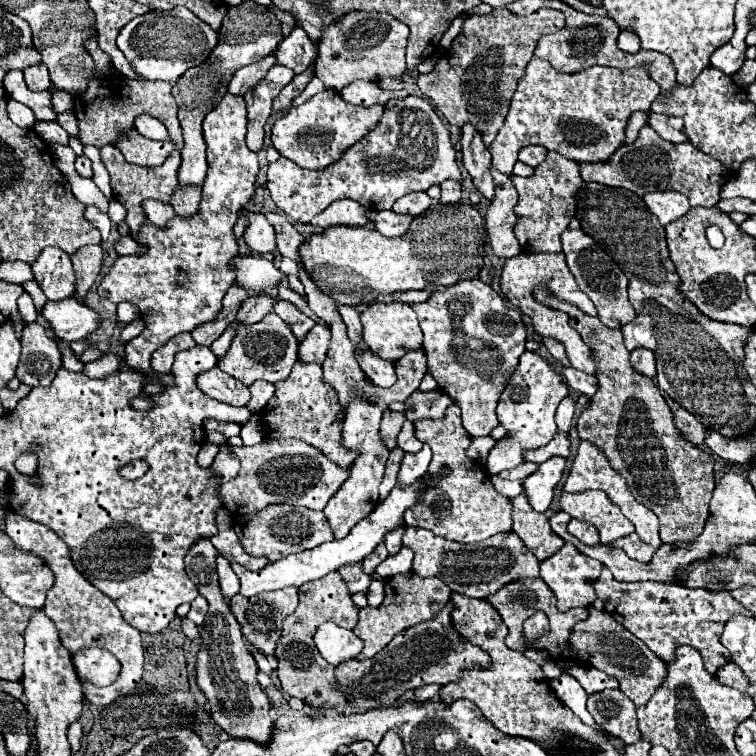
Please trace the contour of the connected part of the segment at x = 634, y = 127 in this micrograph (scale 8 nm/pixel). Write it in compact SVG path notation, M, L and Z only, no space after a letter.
M635 112L635 114L629 118L627 128L625 128L625 140L627 140L627 142L635 142L641 126L647 122L647 116L649 116L647 112Z

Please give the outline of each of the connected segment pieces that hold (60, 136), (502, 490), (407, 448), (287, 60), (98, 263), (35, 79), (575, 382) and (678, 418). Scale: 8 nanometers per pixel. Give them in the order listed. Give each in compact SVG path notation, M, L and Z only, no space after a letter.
M57 120L35 122L35 132L39 132L39 136L43 136L43 140L49 144L69 144L69 134L59 126Z
M495 480L495 482L493 482L493 486L495 486L495 490L497 490L499 494L503 494L503 496L507 496L507 498L513 498L513 496L517 496L519 492L523 492L523 490L521 490L521 482Z
M405 420L399 436L397 436L397 446L403 450L403 452L419 452L421 450L421 442L415 438L415 428L413 428L413 422Z
M293 28L293 32L287 38L283 38L283 42L277 46L273 56L277 64L287 66L295 74L299 74L315 62L317 46L313 46L311 40L307 40L307 34L301 28Z
M101 244L97 246L83 246L79 252L71 256L73 268L75 268L75 278L77 278L77 290L75 298L83 298L87 290L95 284L101 268L103 268L103 248Z
M43 62L35 64L31 68L25 68L23 74L25 74L25 84L27 84L29 90L41 92L41 90L49 90L51 88L51 78L49 78L47 66Z
M562 366L561 374L565 378L565 382L569 384L569 388L585 394L585 396L593 396L595 390L597 390L597 378L595 376L589 376L585 372L579 372L572 367Z
M679 408L675 412L675 424L689 442L693 442L699 448L705 448L705 428L691 412L687 412L685 408Z

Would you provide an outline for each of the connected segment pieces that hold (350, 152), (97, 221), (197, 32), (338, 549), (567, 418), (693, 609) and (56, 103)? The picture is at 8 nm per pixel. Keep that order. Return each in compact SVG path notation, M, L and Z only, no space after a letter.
M407 96L401 100L389 100L385 104L385 120L379 120L377 126L363 136L359 142L355 142L351 148L347 148L341 158L333 164L329 164L323 170L303 170L297 164L293 164L287 158L279 158L277 162L269 164L267 172L267 188L271 192L273 202L295 222L311 222L319 212L323 212L331 202L341 198L351 198L365 206L367 210L391 210L393 202L409 192L425 192L433 184L441 184L443 180L457 180L463 182L461 170L455 162L455 150L449 140L449 130L439 120L433 106L419 96Z
M95 212L93 216L93 224L101 230L101 234L103 234L103 242L109 238L109 230L111 230L111 220L107 218L107 214L101 214L101 212Z
M173 8L167 12L147 12L141 16L135 16L131 22L127 22L119 36L117 46L129 60L131 68L143 78L143 80L167 80L175 82L187 68L201 64L207 58L207 52L215 48L217 32L203 24L199 18L195 18L187 8Z
M443 466L437 474L425 474L421 476L419 480L415 480L413 484L409 486L395 486L389 496L385 500L381 500L359 524L355 524L351 528L351 532L341 538L341 540L331 540L331 542L325 542L317 548L311 548L311 550L305 550L305 552L297 552L297 554L291 554L287 558L281 558L281 560L275 560L275 562L269 562L263 570L259 572L251 572L247 570L245 566L237 564L237 562L231 562L231 568L237 572L239 580L241 580L241 594L243 596L255 596L255 594L261 594L265 590L279 590L279 588L287 588L287 586L295 586L299 588L301 584L305 582L311 582L311 580L317 580L317 578L323 578L325 574L333 572L333 570L339 570L341 566L345 564L355 564L355 562L361 562L367 554L371 554L379 542L385 540L385 536L397 528L401 528L405 522L403 522L403 514L405 510L409 510L411 506L415 506L423 492L443 480L447 476L447 466Z
M565 396L561 400L561 404L557 408L557 416L555 416L559 432L569 432L571 420L573 420L573 412L575 412L575 400L571 396Z
M603 566L601 576L595 580L595 594L605 604L605 612L643 640L661 660L673 662L675 650L687 644L701 652L703 666L711 674L729 662L729 652L720 642L727 618L735 612L751 616L751 612L747 612L729 592L687 588L679 582L619 582L611 576L607 566Z
M53 90L53 98L51 98L51 104L55 108L55 112L65 112L65 110L71 110L73 108L73 96L65 90Z

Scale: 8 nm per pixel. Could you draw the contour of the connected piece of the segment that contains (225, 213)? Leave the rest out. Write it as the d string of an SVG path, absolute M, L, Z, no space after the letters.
M225 94L203 120L209 170L203 184L199 212L191 218L175 216L163 230L151 222L143 224L137 242L149 248L147 254L119 256L97 286L101 298L109 298L115 304L123 300L133 302L147 322L147 330L125 346L125 362L149 378L145 388L147 394L163 390L161 382L151 374L151 352L163 346L171 336L193 332L195 326L213 320L225 292L233 284L233 272L227 268L239 250L233 236L233 224L239 208L243 208L255 192L259 170L257 154L245 146L245 126L247 110L243 96Z

